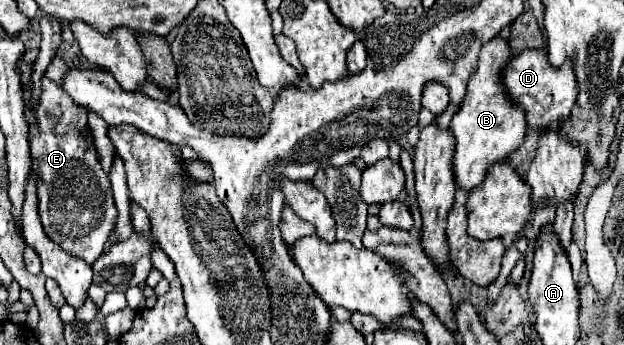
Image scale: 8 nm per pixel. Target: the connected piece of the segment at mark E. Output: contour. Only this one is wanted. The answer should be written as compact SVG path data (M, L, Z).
M24 59L18 61L18 73L24 93L24 115L28 121L32 169L36 171L40 221L44 233L68 255L84 259L88 265L92 265L92 261L100 257L118 217L110 179L100 167L98 153L88 153L88 149L84 149L84 137L80 137L80 129L84 129L88 123L86 109L80 109L80 105L76 105L68 97L68 93L64 93L46 75L42 77L38 105L32 107L32 67L34 63L26 63Z

